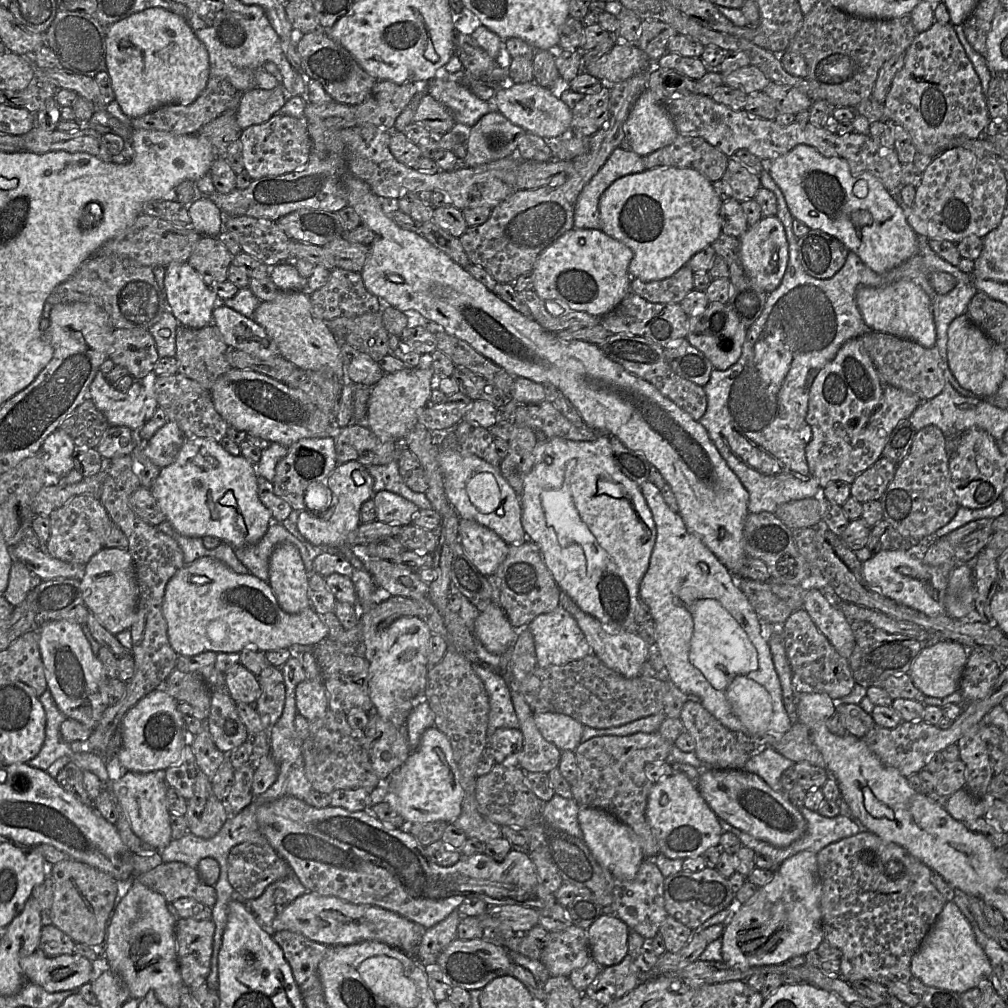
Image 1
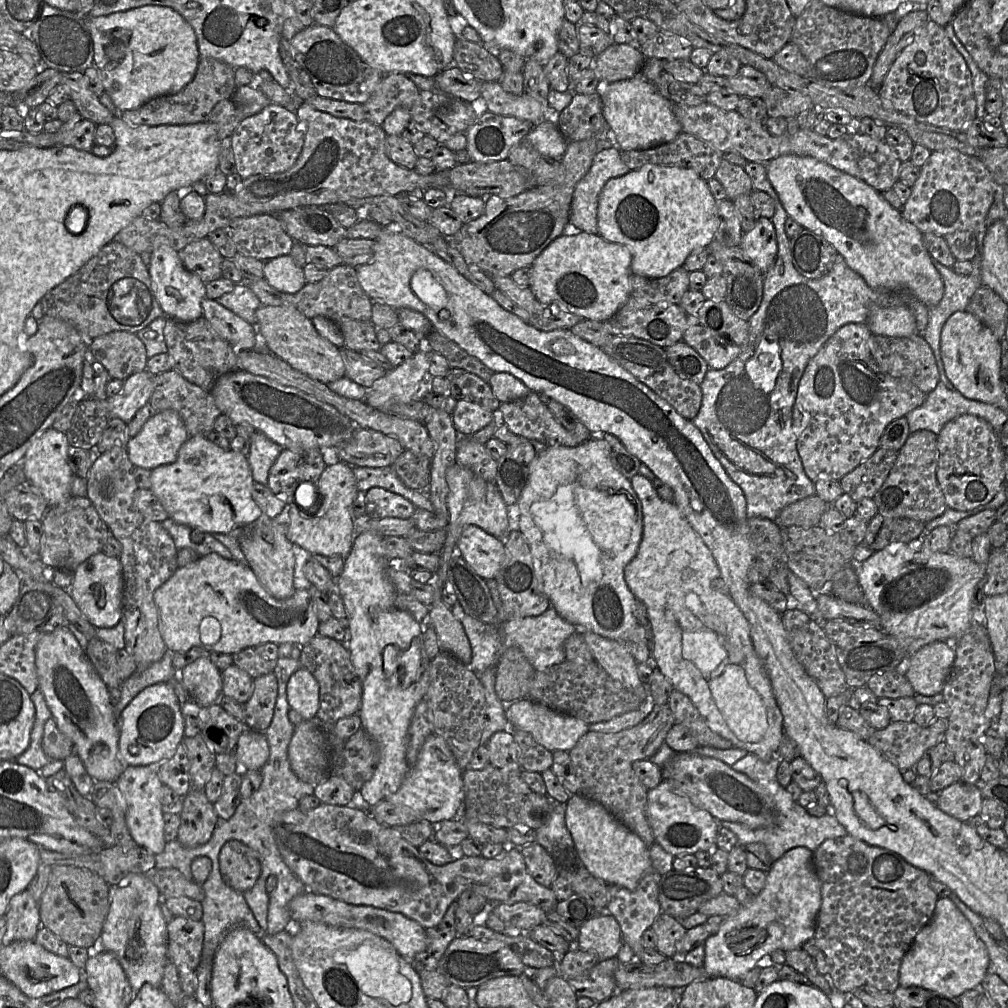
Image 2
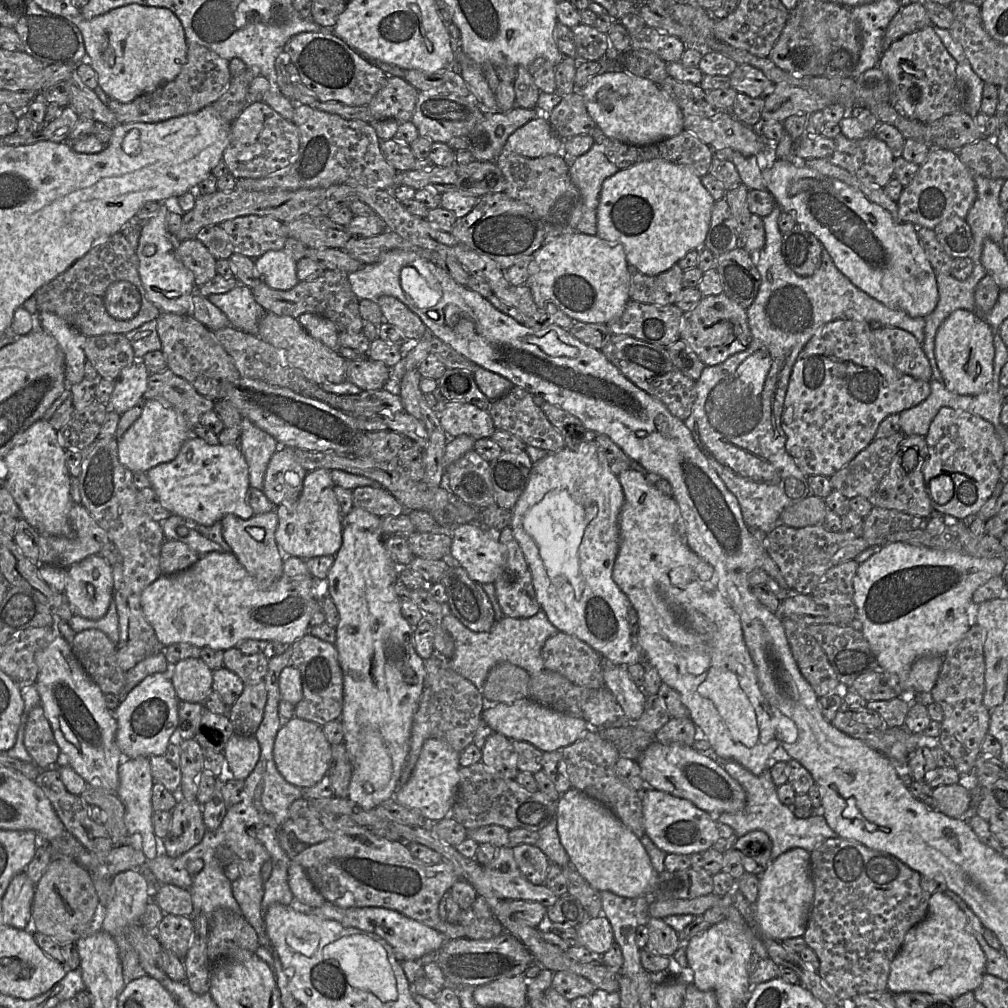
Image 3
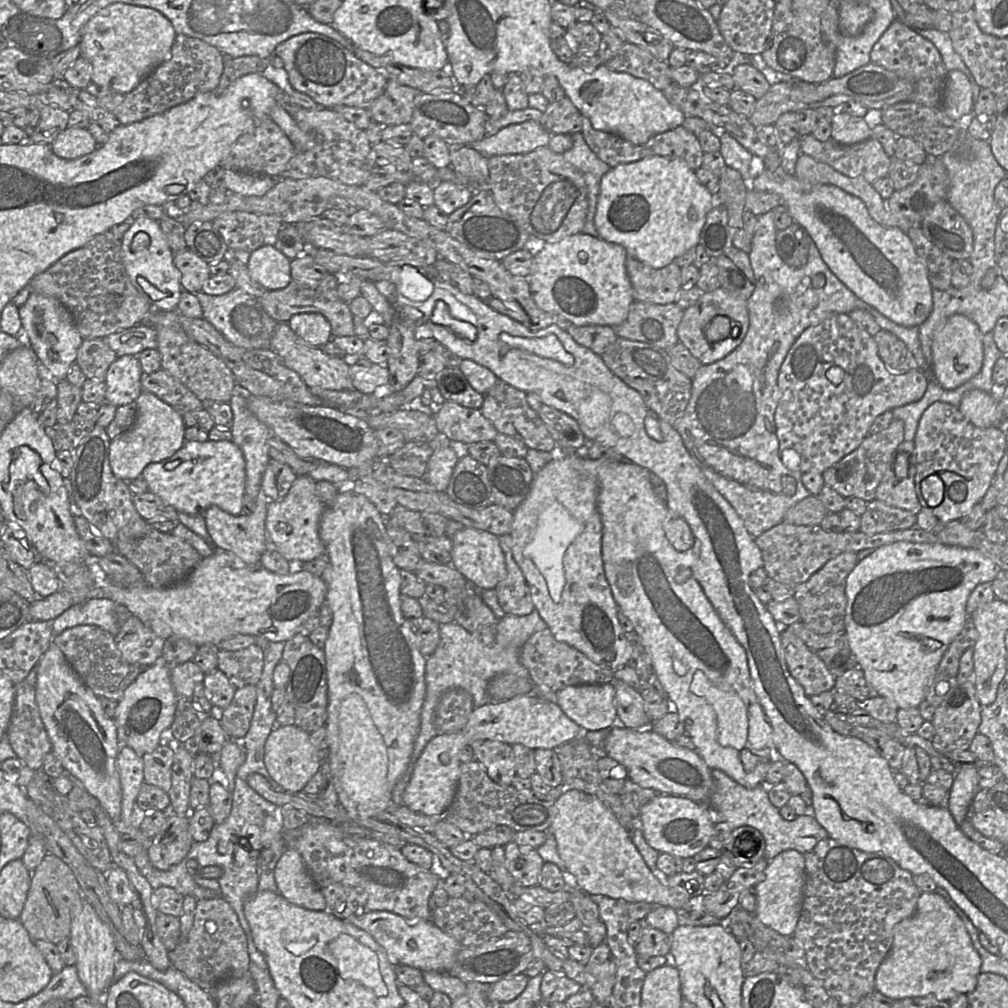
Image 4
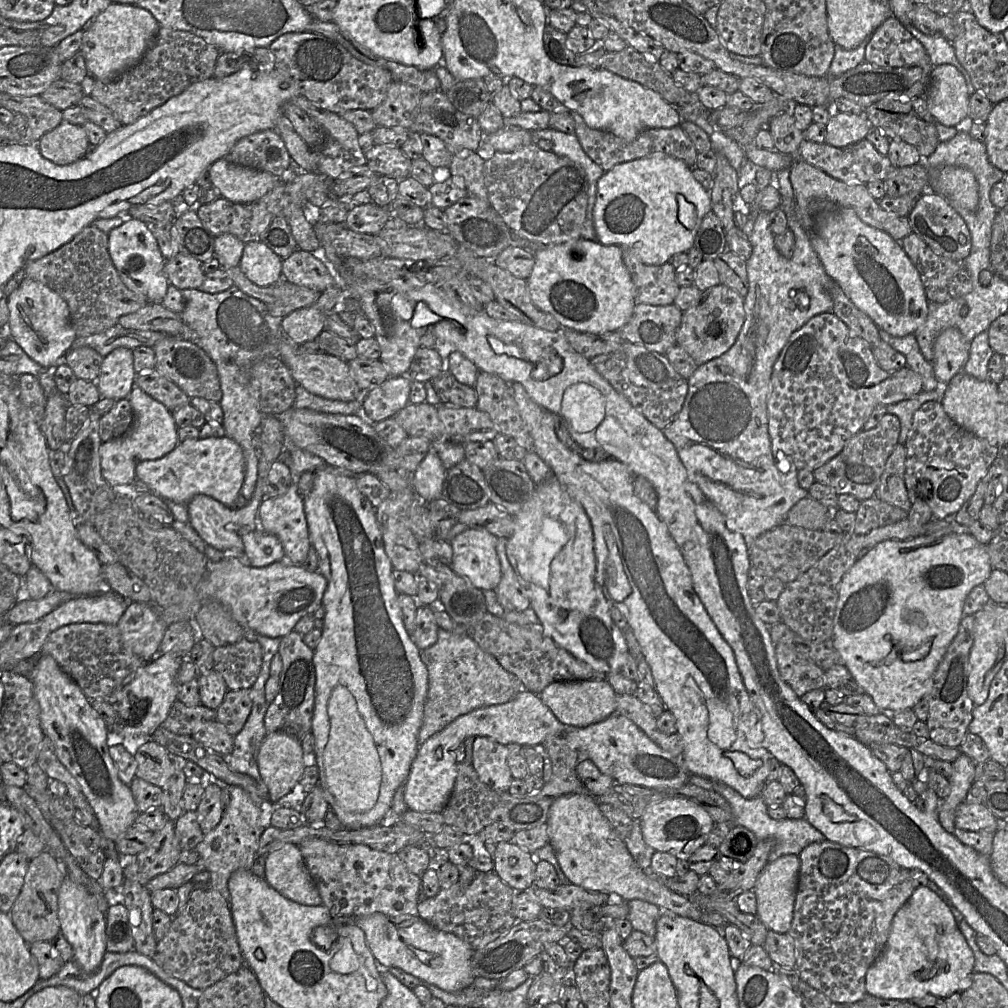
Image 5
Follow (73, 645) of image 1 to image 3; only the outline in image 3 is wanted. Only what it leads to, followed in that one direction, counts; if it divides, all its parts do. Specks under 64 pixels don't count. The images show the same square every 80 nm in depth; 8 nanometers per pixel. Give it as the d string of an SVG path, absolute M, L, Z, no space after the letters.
M61 635L37 652L36 663L40 705L62 755L57 763L71 766L87 784L117 792L118 768L123 756L116 743L117 720L106 707L104 693L85 672L71 644Z

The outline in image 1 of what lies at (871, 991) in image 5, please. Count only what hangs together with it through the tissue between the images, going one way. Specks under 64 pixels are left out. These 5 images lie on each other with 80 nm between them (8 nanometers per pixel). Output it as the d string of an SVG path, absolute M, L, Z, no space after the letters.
M947 901L911 960L911 974L925 985L959 994L984 984L992 966L976 940L973 928L958 906Z

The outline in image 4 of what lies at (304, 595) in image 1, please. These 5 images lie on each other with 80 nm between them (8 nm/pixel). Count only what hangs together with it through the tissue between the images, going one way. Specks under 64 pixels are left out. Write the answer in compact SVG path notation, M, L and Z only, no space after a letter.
M261 486L261 491L255 498L254 510L247 515L232 515L222 510L216 505L209 506L202 513L202 516L205 520L207 531L213 540L214 547L234 553L248 566L259 567L262 554L270 547L270 542L268 540L268 535L265 528L266 512L267 512L266 506L267 506L267 498L262 492L262 486Z

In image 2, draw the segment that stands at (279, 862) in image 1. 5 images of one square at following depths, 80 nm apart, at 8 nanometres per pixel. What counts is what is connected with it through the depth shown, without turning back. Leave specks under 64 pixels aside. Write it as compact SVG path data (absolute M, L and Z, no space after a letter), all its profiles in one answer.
M237 840L223 845L219 865L225 883L241 894L255 885L262 868L259 853Z

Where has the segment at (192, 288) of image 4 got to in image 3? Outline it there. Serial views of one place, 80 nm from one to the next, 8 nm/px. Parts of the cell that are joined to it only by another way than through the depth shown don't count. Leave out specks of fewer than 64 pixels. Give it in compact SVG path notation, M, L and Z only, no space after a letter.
M189 239L180 242L177 253L182 264L193 273L196 288L200 288L217 275L217 260L199 240Z

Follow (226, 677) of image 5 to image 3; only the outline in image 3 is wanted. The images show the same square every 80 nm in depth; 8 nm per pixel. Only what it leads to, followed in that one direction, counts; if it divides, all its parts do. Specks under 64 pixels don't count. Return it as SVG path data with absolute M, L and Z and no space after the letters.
M236 647L224 650L223 667L238 675L245 686L264 679L268 670L265 654L245 654Z

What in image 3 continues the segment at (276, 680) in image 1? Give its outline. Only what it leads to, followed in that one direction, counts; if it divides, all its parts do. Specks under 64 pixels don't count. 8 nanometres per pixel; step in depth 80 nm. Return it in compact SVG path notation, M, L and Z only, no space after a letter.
M264 680L245 686L236 702L229 707L227 717L233 725L235 734L251 736L257 731L267 702Z

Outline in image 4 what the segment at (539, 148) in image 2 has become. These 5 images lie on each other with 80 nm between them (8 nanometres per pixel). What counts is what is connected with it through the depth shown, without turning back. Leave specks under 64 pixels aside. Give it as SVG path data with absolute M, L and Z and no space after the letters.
M535 121L509 125L492 136L485 136L471 147L486 158L495 155L526 154L539 147L548 147L551 133Z

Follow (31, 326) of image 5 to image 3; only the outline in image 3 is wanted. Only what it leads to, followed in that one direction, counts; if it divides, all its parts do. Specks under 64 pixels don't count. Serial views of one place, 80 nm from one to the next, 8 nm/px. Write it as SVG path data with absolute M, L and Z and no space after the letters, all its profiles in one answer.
M38 311L39 327L53 336L64 354L65 380L68 386L80 383L85 377L85 339L80 331L57 315Z

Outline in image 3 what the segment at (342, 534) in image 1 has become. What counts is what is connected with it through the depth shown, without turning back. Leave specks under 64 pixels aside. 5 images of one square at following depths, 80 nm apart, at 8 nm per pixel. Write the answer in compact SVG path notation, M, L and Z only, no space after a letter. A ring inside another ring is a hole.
M317 469L308 472L302 482L302 490L295 501L284 501L275 507L278 526L275 532L276 543L284 556L295 556L303 560L323 555L335 555L342 545L342 513L334 493L334 482L330 470ZM292 524L294 530L287 533L287 525Z

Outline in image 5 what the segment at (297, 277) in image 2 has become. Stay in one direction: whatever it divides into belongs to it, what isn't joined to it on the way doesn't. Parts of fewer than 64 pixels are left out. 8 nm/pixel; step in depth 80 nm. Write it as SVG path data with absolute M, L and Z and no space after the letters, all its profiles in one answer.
M261 242L245 243L238 266L258 286L270 286L283 279L282 259Z

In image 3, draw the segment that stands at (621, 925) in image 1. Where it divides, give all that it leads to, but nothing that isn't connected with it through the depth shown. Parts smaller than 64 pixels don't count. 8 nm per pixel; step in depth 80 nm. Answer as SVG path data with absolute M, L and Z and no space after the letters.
M602 914L573 928L577 928L579 945L594 952L597 957L606 953L615 943L612 926Z

